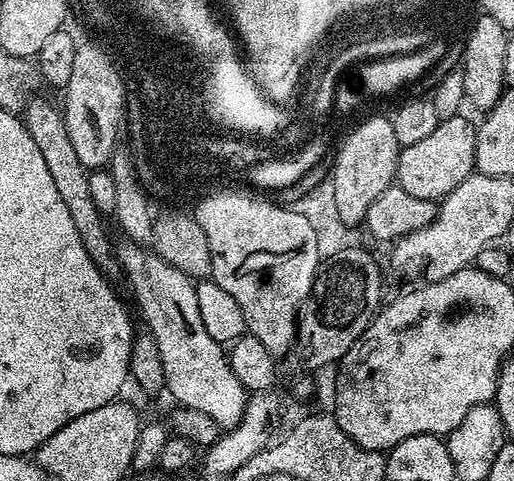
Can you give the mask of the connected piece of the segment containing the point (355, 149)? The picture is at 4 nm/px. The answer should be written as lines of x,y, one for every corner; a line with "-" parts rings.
385,115
371,116
363,120
343,140
335,156
335,173
330,173
333,182
333,198
337,206
337,218
341,224
362,225
369,214
369,206
377,200
386,188
396,183
395,171
399,161
400,144
393,126

